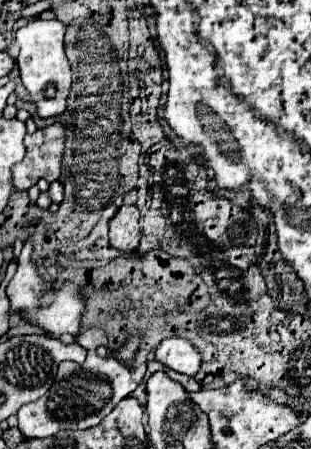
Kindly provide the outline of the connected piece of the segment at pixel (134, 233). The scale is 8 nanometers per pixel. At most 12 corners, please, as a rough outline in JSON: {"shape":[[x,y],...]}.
{"shape":[[120,207],[110,243],[132,253],[140,243],[140,211]]}

